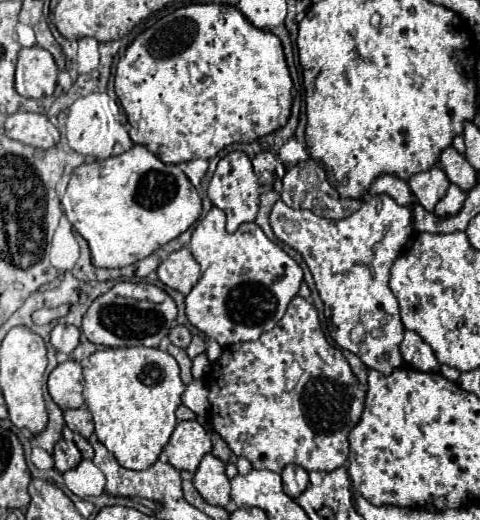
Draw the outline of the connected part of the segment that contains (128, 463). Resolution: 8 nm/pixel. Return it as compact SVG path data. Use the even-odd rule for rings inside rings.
M108 347L92 353L84 367L84 401L94 417L98 441L126 469L140 471L158 461L176 427L174 411L184 389L176 359L160 349Z

